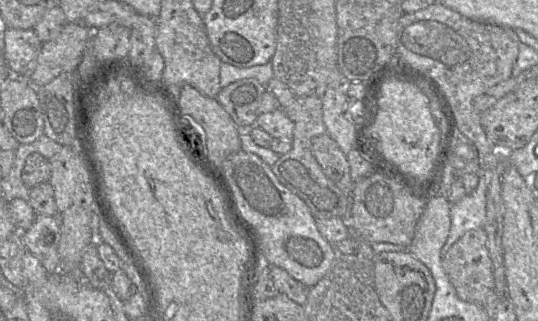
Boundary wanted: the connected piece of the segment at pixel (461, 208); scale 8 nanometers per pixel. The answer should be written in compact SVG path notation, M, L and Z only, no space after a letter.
M481 171L477 188L468 196L451 204L451 226L448 238L441 249L441 260L449 248L465 232L484 228L486 218L486 192L492 171Z

